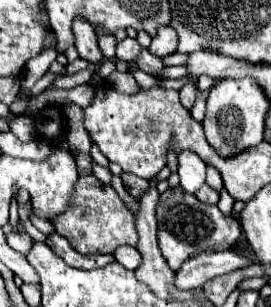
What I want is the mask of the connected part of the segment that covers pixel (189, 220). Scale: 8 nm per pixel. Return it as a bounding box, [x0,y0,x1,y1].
[155,186,241,272]

